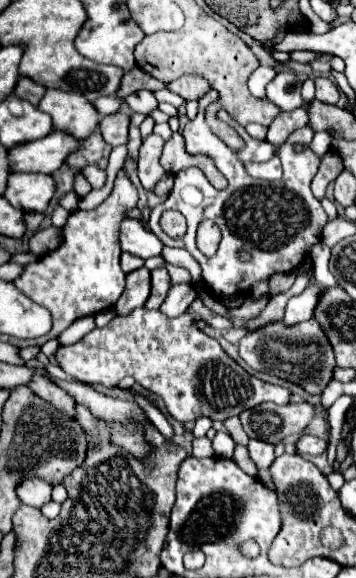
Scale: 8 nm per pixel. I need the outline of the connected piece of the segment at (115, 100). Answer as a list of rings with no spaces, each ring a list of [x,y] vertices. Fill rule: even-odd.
[[[102,96],[100,100],[94,102],[94,106],[102,116],[106,116],[106,114],[114,114],[116,110],[120,110],[122,108],[122,100],[118,96]]]

